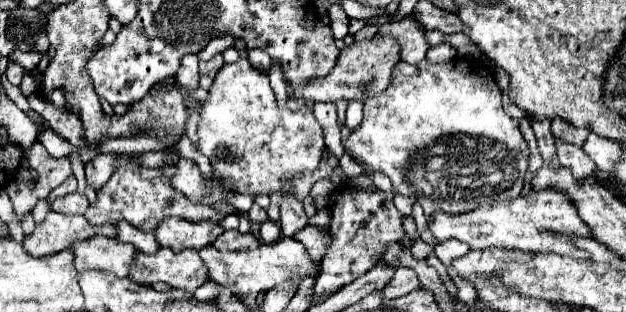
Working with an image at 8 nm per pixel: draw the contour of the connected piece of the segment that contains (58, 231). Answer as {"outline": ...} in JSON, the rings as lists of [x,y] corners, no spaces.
{"outline":[[[48,212],[42,222],[36,222],[32,236],[24,236],[22,246],[32,256],[46,256],[68,248],[68,244],[76,240],[86,240],[86,236],[92,236],[96,232],[104,236],[116,234],[112,224],[94,226],[84,216],[64,216],[58,212]]]}

